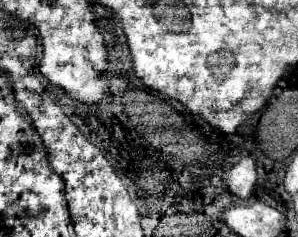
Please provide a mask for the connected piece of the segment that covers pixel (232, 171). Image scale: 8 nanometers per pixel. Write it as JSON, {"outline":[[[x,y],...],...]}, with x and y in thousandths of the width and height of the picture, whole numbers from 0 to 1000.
{"outline":[[[812,667],[799,692],[752,709],[745,751],[779,819],[799,835],[839,835],[859,793],[859,692],[846,667]]]}

